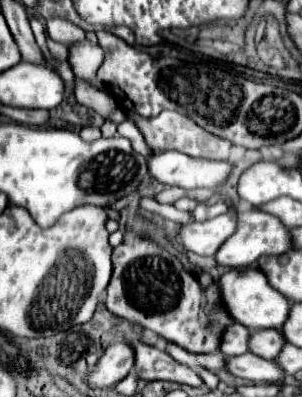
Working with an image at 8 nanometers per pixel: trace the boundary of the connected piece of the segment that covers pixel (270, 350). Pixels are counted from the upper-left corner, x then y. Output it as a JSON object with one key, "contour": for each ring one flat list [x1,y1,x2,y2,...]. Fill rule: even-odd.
{"contour":[[260,329,250,333,250,353,262,359,274,359,284,343,286,341,278,329]]}

